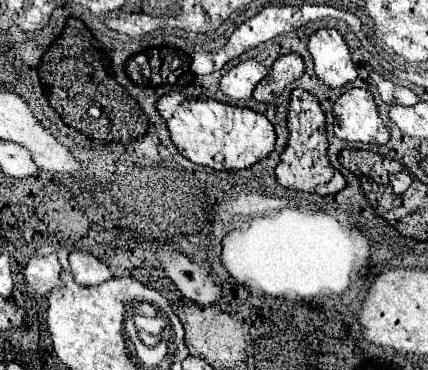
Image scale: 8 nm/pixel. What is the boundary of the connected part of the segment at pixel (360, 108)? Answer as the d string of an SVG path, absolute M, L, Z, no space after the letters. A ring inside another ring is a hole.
M349 89L339 95L333 103L333 115L337 117L335 137L343 141L377 145L389 141L389 131L377 113L371 93L365 89Z

